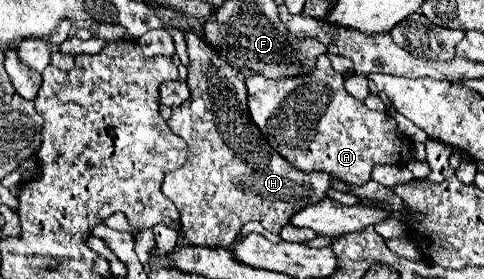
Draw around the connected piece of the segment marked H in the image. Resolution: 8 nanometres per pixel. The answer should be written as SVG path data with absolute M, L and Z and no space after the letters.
M187 28L183 30L185 42L187 42L187 54L189 54L189 76L187 86L191 92L189 102L183 102L181 106L173 108L171 118L167 124L175 128L177 136L181 136L189 146L187 164L183 164L179 170L169 172L163 180L161 192L177 206L181 214L183 224L183 238L191 246L223 246L233 248L237 238L241 236L243 224L257 220L263 224L265 230L279 234L283 224L289 224L291 218L311 206L317 204L327 196L327 192L333 188L335 178L325 172L301 172L293 164L289 164L277 150L269 146L257 124L249 116L247 106L247 86L245 76L241 70L227 64L215 48L203 40L195 30Z

